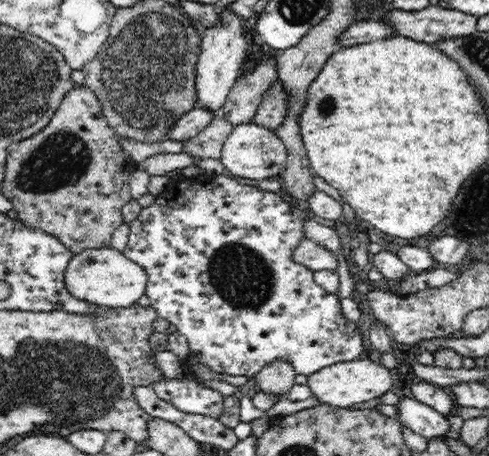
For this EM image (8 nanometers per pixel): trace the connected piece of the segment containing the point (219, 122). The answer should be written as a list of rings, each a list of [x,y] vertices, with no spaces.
[[[217,114],[199,134],[185,142],[182,152],[199,159],[218,160],[223,154],[223,143],[233,128],[233,123]]]

